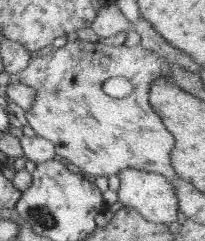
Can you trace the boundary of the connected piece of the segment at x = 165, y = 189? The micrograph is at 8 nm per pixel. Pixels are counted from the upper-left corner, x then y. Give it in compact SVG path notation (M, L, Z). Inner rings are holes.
M127 168L118 175L120 186L117 194L123 205L135 208L146 220L155 223L169 225L172 221L182 222L175 188L163 174Z

